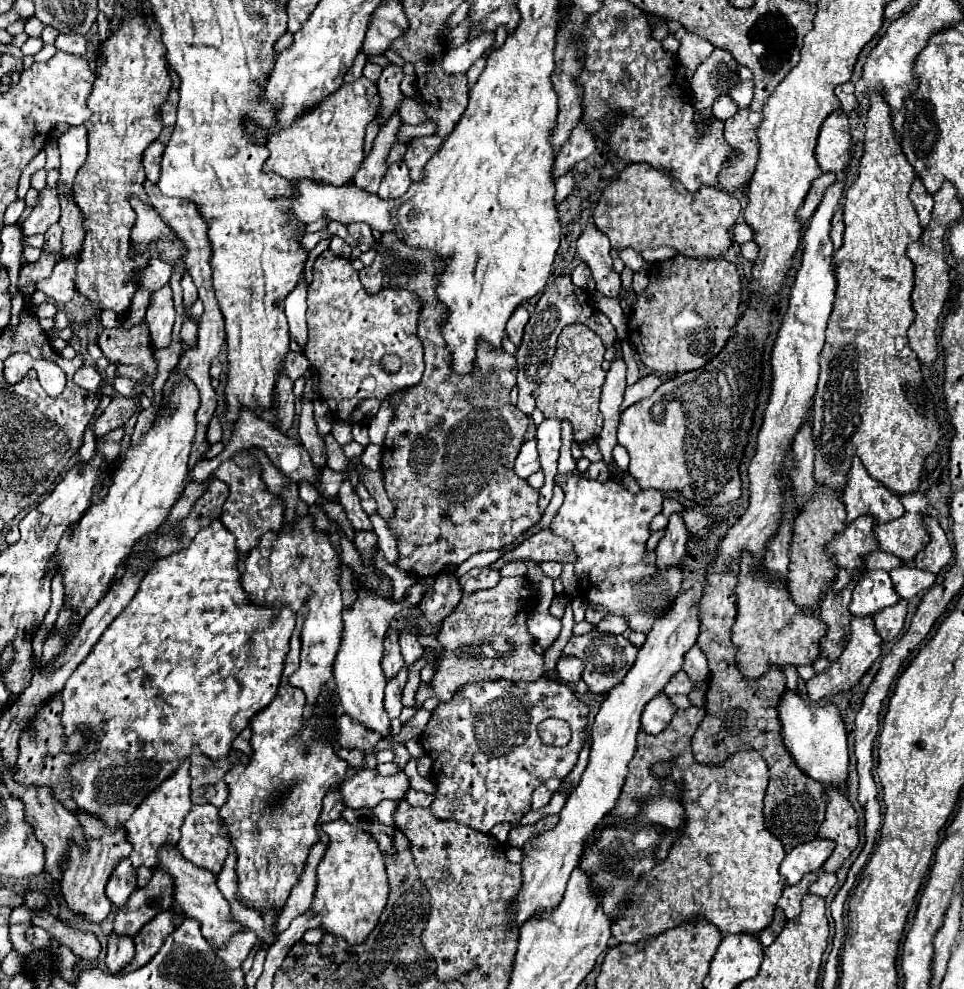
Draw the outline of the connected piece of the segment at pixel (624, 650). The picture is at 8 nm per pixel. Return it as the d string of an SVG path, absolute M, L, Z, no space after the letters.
M593 629L591 633L581 635L581 637L573 635L569 639L569 643L565 645L563 653L573 653L579 659L583 659L585 661L585 671L583 671L581 679L587 683L589 693L605 695L605 693L609 693L615 685L619 685L625 679L625 675L629 673L629 669L635 663L637 647L631 645L629 639L623 637L623 635L611 635L611 633L601 633L601 631Z

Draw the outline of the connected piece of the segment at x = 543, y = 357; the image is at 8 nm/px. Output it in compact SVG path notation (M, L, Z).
M569 275L555 277L555 281L541 293L541 297L535 305L535 313L531 315L529 323L525 325L525 335L523 335L523 341L517 349L517 367L519 367L519 373L517 373L517 387L519 387L517 407L521 411L525 411L525 415L531 415L531 411L535 409L533 389L539 385L539 381L543 381L543 377L551 369L551 361L553 361L553 355L555 355L555 341L557 341L563 327L567 327L571 323L583 323L593 333L597 333L601 337L605 347L613 345L613 341L617 337L615 327L611 325L607 315L603 315L593 303L589 303L591 299L593 299L593 295L589 291L573 285Z

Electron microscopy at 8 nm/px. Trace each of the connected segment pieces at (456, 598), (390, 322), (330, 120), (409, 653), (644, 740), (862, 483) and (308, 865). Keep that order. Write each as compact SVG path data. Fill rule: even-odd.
M439 575L435 579L435 585L429 591L431 601L421 601L419 609L423 611L423 617L431 623L433 629L439 627L439 623L451 615L455 605L461 601L461 589L459 581L453 575Z
M329 249L323 251L313 263L313 281L307 295L307 345L303 347L305 357L311 363L311 369L319 379L319 395L329 405L335 419L343 421L351 415L355 405L367 397L383 401L389 393L401 387L415 385L423 375L423 347L415 335L417 317L419 317L419 299L413 293L403 293L403 289L381 289L377 295L369 295L351 261L335 257ZM383 355L397 355L401 367L397 373L383 369Z
M359 77L353 83L343 83L331 101L323 101L319 109L313 109L307 113L307 117L291 125L291 129L283 129L283 133L273 135L267 141L269 159L265 161L263 169L281 175L287 181L313 179L331 181L331 185L345 185L363 163L365 127L377 115L379 105L379 91L367 77Z
M409 627L407 631L401 631L399 645L401 645L401 655L405 659L405 667L415 665L425 653L425 649L417 641L417 627Z
M689 707L685 711L677 711L671 719L669 727L659 735L651 735L641 731L637 739L637 753L629 763L629 775L621 797L615 809L609 813L619 821L635 821L643 805L641 801L651 793L657 795L673 795L679 797L685 809L685 825L677 839L671 845L669 857L659 861L655 857L655 849L661 845L661 835L665 835L663 825L605 825L597 835L595 843L585 847L579 869L587 871L591 885L597 891L597 901L603 905L607 915L613 917L611 933L617 941L635 943L651 935L663 933L667 927L679 925L697 915L709 919L719 927L721 933L761 933L773 917L773 909L781 897L785 887L783 877L779 875L779 865L785 857L783 843L767 831L765 815L763 815L763 799L769 785L769 767L767 761L757 751L741 751L729 755L721 765L707 765L695 761L691 753L691 737L699 723L705 717L703 707ZM669 763L669 777L655 777L651 773L653 765Z
M853 457L841 499L845 503L849 521L869 513L877 519L877 523L883 523L905 513L901 499L883 483L873 479L859 457Z
M323 831L319 833L319 841L311 847L311 853L305 861L305 869L299 877L299 881L295 883L295 887L291 889L291 895L287 899L287 905L283 907L281 915L279 915L279 921L275 923L275 929L273 929L273 937L277 941L277 937L289 927L289 923L303 915L311 901L313 901L313 893L315 893L315 887L317 887L317 865L319 865L319 859L325 855L327 851L327 845L329 845L329 835L325 835Z

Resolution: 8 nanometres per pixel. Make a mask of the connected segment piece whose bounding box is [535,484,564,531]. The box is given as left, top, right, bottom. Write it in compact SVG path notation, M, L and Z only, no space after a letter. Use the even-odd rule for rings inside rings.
M556 484L553 490L553 497L544 511L541 521L535 525L535 531L541 531L541 529L547 529L551 524L551 521L557 515L560 506L564 500L564 493L561 487Z

